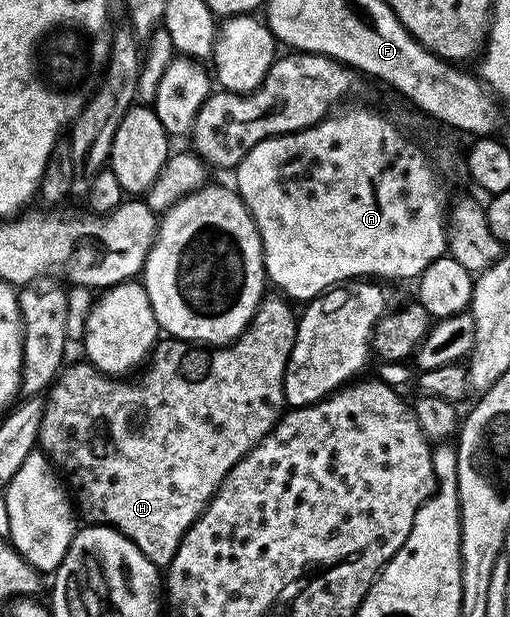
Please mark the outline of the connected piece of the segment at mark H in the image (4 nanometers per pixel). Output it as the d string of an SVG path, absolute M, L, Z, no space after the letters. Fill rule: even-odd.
M267 293L263 297L262 303L256 308L248 328L244 328L244 332L235 342L215 349L213 353L201 345L181 342L179 338L167 337L165 340L159 341L151 350L148 365L141 373L134 376L139 376L139 378L131 377L127 380L122 376L101 374L95 366L90 365L89 361L86 360L81 360L82 362L76 363L75 366L67 365L54 379L48 393L45 395L43 420L40 422L37 445L42 453L64 475L65 481L76 499L77 513L81 517L83 514L87 523L113 526L128 540L134 541L137 548L140 548L140 551L152 564L159 568L169 567L172 556L176 556L176 548L180 548L180 540L184 540L188 528L192 528L192 524L202 515L206 505L214 499L214 493L218 490L218 485L228 476L228 472L233 466L278 423L278 419L282 417L287 409L288 405L284 394L285 368L288 364L289 354L292 352L293 342L296 340L298 324L296 310L294 312L293 308L295 309L281 293Z

